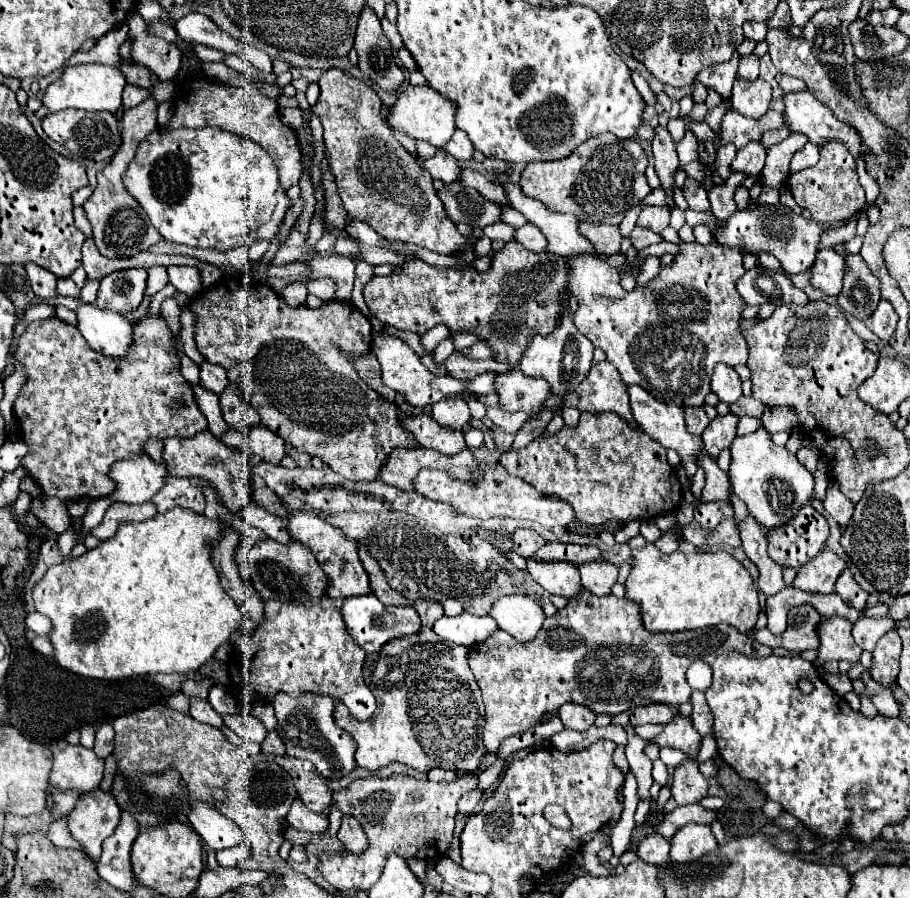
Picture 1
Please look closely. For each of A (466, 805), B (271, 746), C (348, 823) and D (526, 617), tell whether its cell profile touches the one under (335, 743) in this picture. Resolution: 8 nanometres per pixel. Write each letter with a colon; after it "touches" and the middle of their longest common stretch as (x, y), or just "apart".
A: apart
B: touches (281, 740)
C: apart
D: apart

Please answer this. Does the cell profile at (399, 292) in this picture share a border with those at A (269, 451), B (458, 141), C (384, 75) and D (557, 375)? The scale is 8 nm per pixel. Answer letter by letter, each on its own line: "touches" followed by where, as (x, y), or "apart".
A: apart
B: apart
C: apart
D: touches (534, 336)

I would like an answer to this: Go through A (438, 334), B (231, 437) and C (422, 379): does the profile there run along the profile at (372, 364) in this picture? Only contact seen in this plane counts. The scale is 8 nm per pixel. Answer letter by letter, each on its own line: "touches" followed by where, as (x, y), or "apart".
A: apart
B: apart
C: touches (380, 372)

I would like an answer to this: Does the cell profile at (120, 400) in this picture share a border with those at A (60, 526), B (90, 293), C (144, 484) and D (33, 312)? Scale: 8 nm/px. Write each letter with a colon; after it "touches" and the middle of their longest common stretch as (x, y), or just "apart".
A: touches (55, 498)
B: apart
C: touches (111, 467)
D: touches (30, 322)

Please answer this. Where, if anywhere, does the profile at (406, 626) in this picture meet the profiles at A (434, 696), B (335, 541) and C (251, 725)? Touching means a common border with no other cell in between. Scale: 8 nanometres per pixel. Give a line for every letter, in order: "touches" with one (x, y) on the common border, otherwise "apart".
A: touches (404, 636)
B: touches (354, 596)
C: apart

